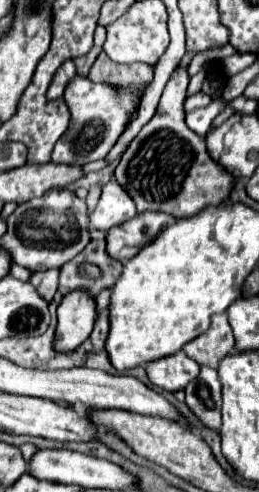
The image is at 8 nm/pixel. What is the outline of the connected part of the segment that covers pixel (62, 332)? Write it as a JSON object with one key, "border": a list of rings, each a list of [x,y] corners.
{"border":[[[73,290],[63,296],[57,308],[57,332],[55,348],[57,352],[73,352],[77,344],[87,340],[97,318],[95,298],[87,290]]]}

